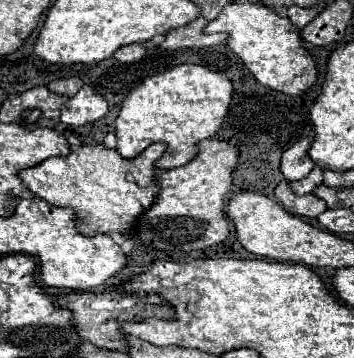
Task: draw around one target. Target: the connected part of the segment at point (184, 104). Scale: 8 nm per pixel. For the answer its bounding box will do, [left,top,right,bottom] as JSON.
[115,64,233,170]

